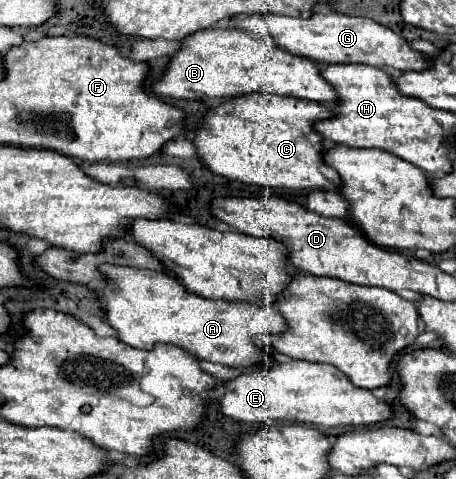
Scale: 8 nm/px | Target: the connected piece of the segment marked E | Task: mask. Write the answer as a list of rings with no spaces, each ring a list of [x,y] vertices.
[[[291,361],[275,363],[265,371],[251,371],[239,375],[225,385],[225,397],[219,399],[223,415],[245,423],[307,423],[321,427],[371,427],[393,417],[393,409],[383,399],[377,399],[371,391],[355,387],[347,375],[339,369],[309,363]]]

